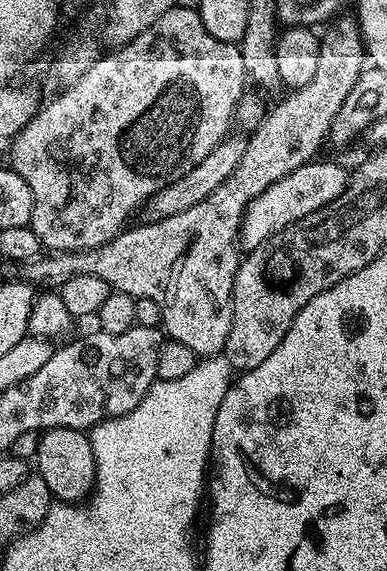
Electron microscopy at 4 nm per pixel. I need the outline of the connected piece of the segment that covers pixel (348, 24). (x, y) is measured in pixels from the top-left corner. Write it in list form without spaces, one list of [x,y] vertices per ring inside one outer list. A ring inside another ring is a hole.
[[[358,18],[338,19],[326,28],[327,32],[322,32],[317,70],[309,80],[309,85],[288,90],[287,96],[272,111],[270,108],[264,114],[263,122],[250,132],[240,164],[213,193],[209,193],[203,201],[183,213],[173,213],[173,217],[165,217],[156,223],[143,223],[139,227],[125,229],[116,239],[110,239],[100,247],[90,247],[88,251],[51,253],[46,256],[48,259],[32,259],[31,262],[22,264],[22,278],[39,289],[58,289],[65,281],[69,281],[69,277],[101,277],[101,281],[108,283],[112,291],[129,293],[134,299],[157,301],[157,305],[163,309],[161,327],[168,340],[180,342],[197,357],[220,354],[226,345],[226,338],[229,337],[230,326],[233,325],[231,298],[234,275],[238,271],[241,258],[239,227],[243,224],[243,214],[258,195],[269,189],[269,185],[281,181],[283,177],[301,169],[301,165],[312,162],[318,156],[315,154],[322,149],[323,139],[325,143],[330,136],[331,123],[337,117],[341,105],[345,105],[345,97],[349,97],[349,92],[353,85],[357,85],[365,69],[365,48]]]

